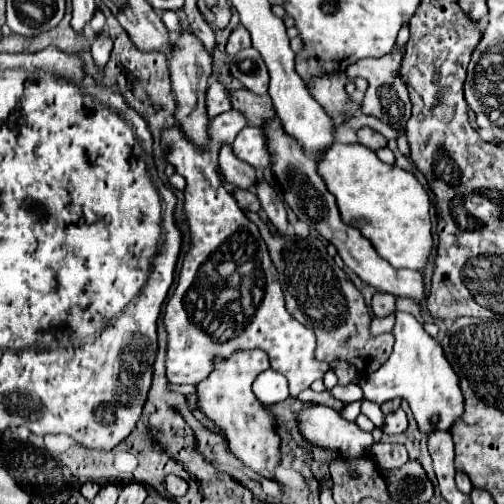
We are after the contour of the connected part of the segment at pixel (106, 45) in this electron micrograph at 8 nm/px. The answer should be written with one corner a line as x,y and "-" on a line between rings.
100,31
96,37
94,37
94,43
92,43
92,57
94,61
102,67
106,63
106,59
110,57
110,51
112,51
112,43
110,43
110,35
108,31

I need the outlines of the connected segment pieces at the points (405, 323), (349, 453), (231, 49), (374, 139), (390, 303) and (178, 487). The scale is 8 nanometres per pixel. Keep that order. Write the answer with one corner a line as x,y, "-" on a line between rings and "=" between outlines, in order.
396,311
396,325
392,333
396,343
390,359
378,371
362,379
364,399
384,403
388,399
402,397
410,403
420,431
448,431
464,411
464,397
458,385
458,377
452,371
442,345
424,331
424,327
414,319
414,315
406,311
=
312,405
300,411
298,427
302,435
318,447
342,453
342,457
360,457
370,451
372,435
362,431
356,423
344,421
334,409
326,405
=
238,25
238,27
232,31
230,39
228,39
226,53
228,53
230,57
234,57
238,51
242,51
242,49
246,49
246,47
250,47
250,33
248,33
242,25
=
364,127
364,129
358,131
358,139
360,139
360,143
362,143
364,147
368,147
368,149
372,149
372,151
378,151
380,147
386,147
386,145
388,145
388,141
386,141
378,131
368,129
368,127
=
374,293
372,297
372,311
376,317
386,317
390,313
394,313
394,301
396,297
390,293
=
168,475
165,478
166,489
168,489
168,493
172,495
172,497
180,497
180,495
184,495
188,491
188,483
175,475

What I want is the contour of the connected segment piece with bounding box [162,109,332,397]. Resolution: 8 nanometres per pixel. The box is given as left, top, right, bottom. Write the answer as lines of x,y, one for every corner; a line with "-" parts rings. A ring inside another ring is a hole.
236,109
214,117
208,127
210,145
202,151
194,147
178,127
162,133
162,145
172,145
168,161
176,167
176,173
186,177
184,209
192,235
192,247
184,257
178,287
164,311
168,331
168,381
172,385
196,385
206,373
214,371
218,361
230,359
234,351
262,349
270,359
270,367
288,379
290,395
296,397
332,367
314,359
314,331
294,321
286,311
278,271
270,261
258,227
248,221
218,177
220,145
232,143
246,125
246,117

